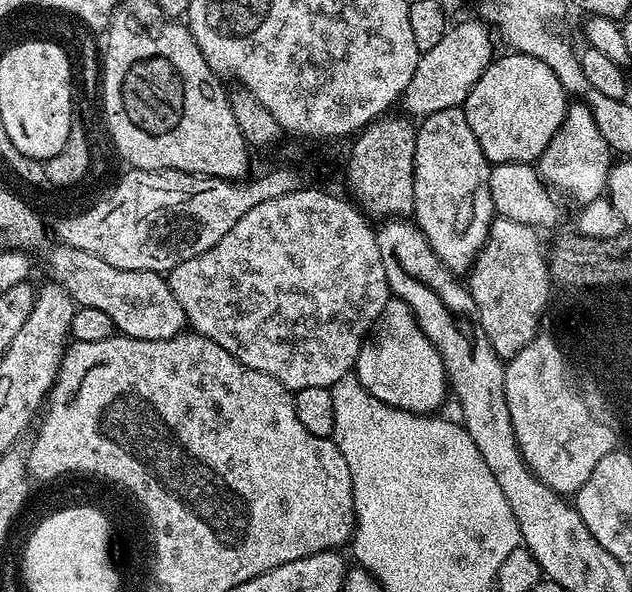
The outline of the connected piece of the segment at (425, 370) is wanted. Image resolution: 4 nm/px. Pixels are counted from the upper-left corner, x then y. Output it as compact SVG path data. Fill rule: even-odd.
M389 297L386 309L378 313L376 324L360 347L354 374L378 401L416 415L439 412L444 398L450 395L448 371L438 349L424 336L410 305L395 297Z

